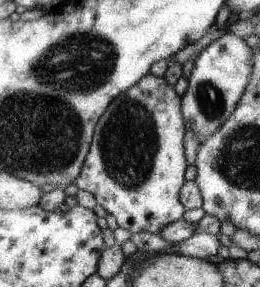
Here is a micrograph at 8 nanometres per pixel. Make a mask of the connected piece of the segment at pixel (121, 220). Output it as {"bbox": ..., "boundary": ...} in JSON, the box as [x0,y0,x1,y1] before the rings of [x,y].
{"bbox":[73,74,187,234],"boundary":[[[144,74],[111,100],[97,119],[83,166],[73,182],[79,191],[92,194],[96,204],[112,214],[119,227],[130,233],[147,231],[156,234],[166,224],[181,219],[185,211],[178,199],[187,168],[183,157],[185,129],[180,113],[180,96],[175,93],[173,85],[167,84],[162,76]]]}

